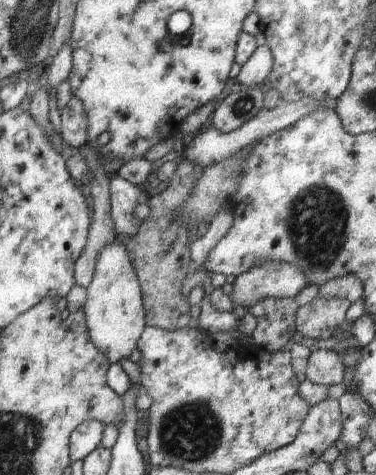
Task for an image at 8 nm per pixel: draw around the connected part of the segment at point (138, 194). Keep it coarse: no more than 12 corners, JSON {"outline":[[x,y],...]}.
{"outline":[[117,173],[110,179],[112,222],[117,234],[136,236],[136,205],[145,192]]}

